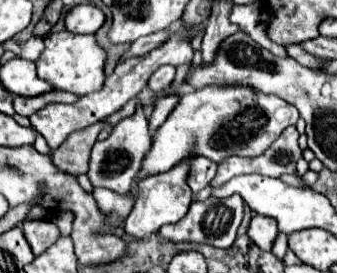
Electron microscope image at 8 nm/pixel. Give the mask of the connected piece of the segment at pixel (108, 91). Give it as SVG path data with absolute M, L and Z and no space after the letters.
M176 25L174 27L174 37L170 41L166 41L162 47L158 47L158 49L142 55L142 57L130 57L130 59L118 63L114 73L106 79L106 83L104 83L104 87L100 91L90 93L86 97L80 97L72 105L58 105L58 103L46 105L44 109L40 109L38 113L34 113L30 117L32 127L46 139L50 149L58 149L66 141L66 137L70 133L86 129L88 125L94 125L98 121L104 121L106 117L116 113L124 103L128 103L134 95L138 95L146 87L146 83L148 83L154 69L158 69L162 65L174 65L176 67L176 65L182 65L182 63L192 63L192 55L194 55L192 45L190 45L190 41L184 39L184 33L188 33L188 31L190 31L190 27Z

